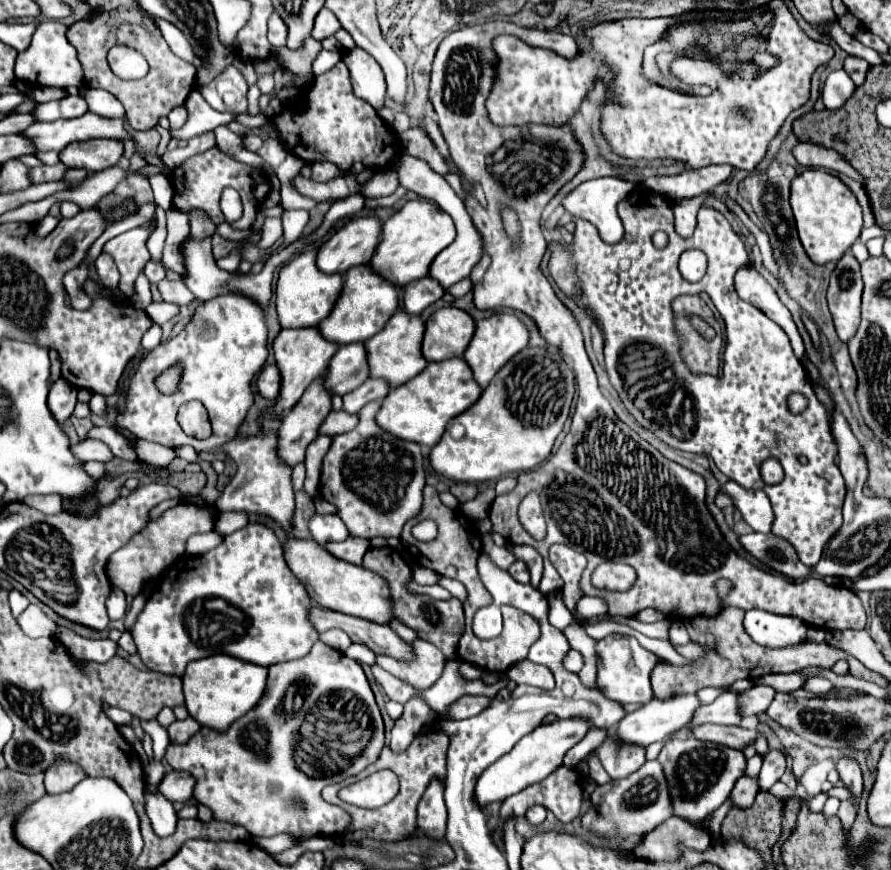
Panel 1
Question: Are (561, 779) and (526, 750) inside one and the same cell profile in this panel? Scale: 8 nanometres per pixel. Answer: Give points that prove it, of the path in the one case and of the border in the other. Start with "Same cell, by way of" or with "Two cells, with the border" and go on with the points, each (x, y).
Two cells, with the border (502, 802), (507, 797), (525, 790), (525, 787), (541, 782), (546, 776), (556, 771), (557, 767), (561, 767), (564, 764)

